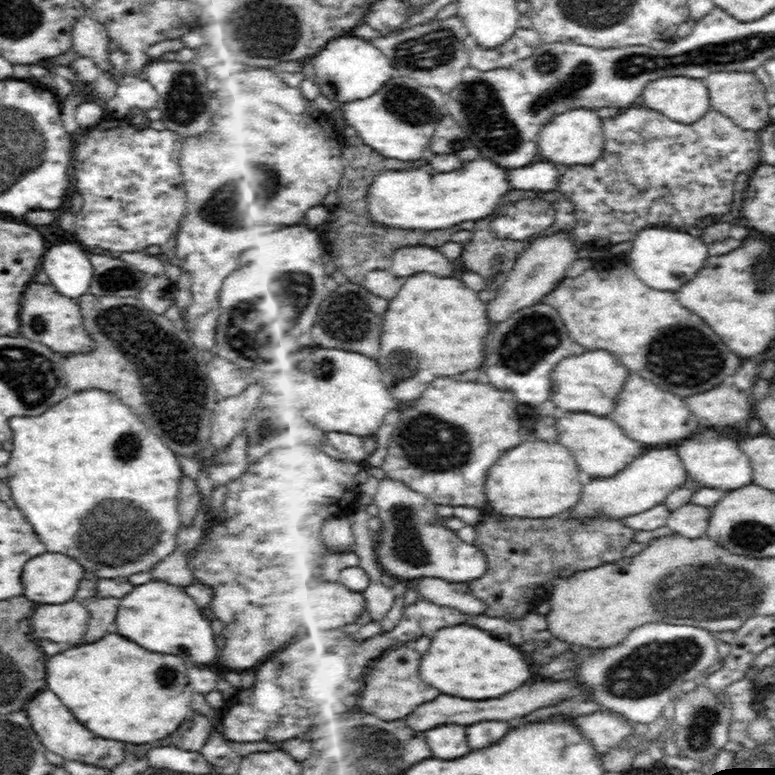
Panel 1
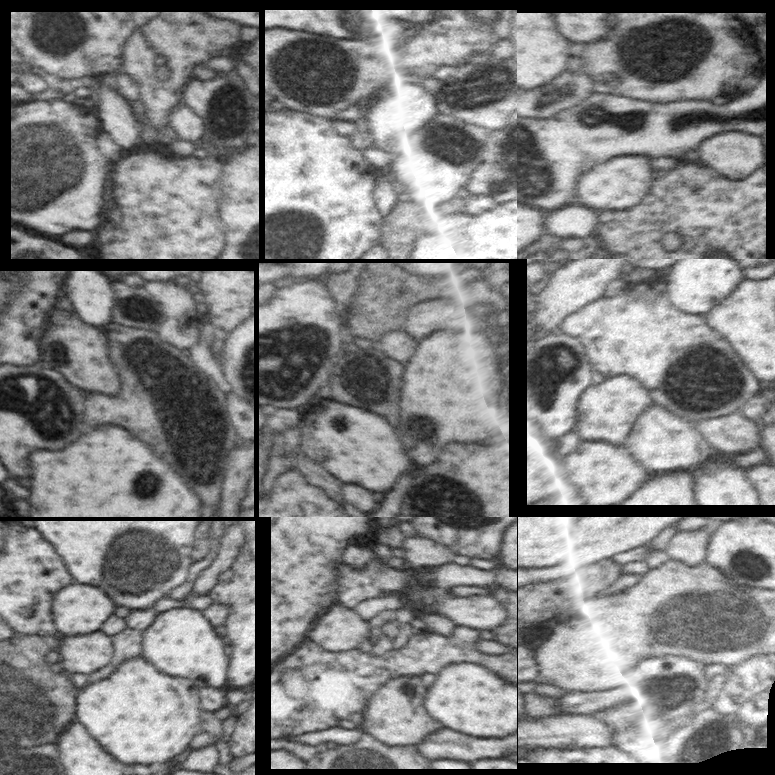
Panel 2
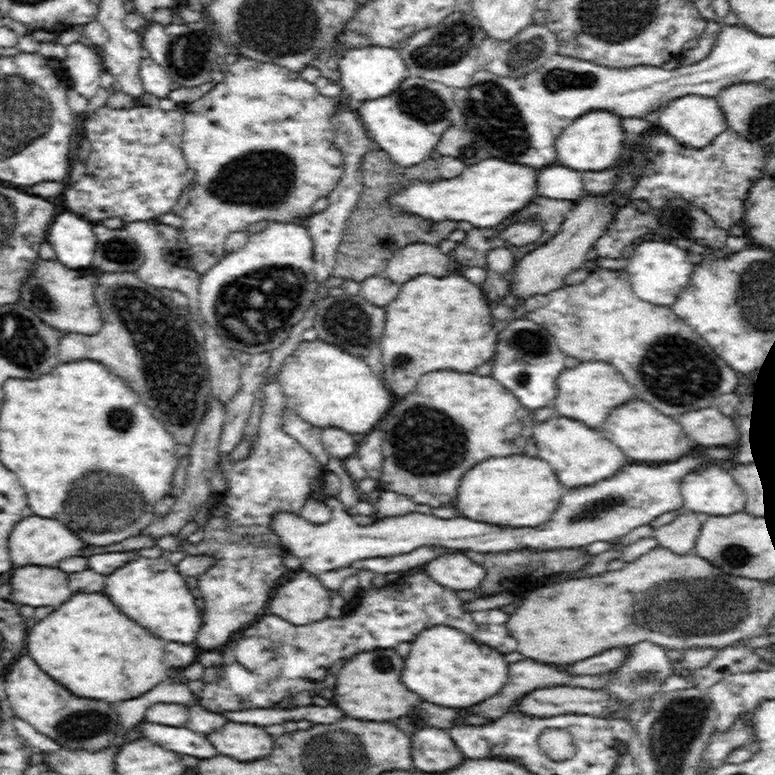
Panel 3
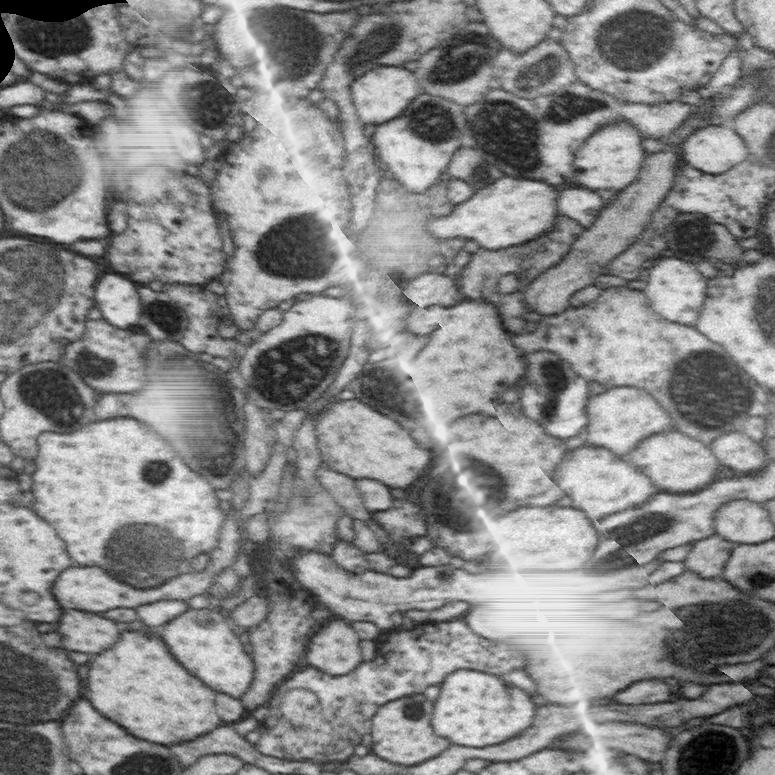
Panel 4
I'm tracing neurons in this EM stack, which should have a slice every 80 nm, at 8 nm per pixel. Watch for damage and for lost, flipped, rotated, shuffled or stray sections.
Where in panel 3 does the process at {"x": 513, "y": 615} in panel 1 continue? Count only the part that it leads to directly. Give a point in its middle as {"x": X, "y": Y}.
{"x": 505, "y": 573}

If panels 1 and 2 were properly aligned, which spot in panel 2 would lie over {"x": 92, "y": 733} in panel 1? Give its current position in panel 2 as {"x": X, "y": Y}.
{"x": 114, "y": 765}

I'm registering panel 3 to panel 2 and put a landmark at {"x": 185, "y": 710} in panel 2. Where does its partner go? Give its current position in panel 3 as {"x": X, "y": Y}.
{"x": 148, "y": 661}

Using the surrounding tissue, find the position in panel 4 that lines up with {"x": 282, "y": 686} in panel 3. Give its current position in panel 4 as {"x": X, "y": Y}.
{"x": 325, "y": 739}

